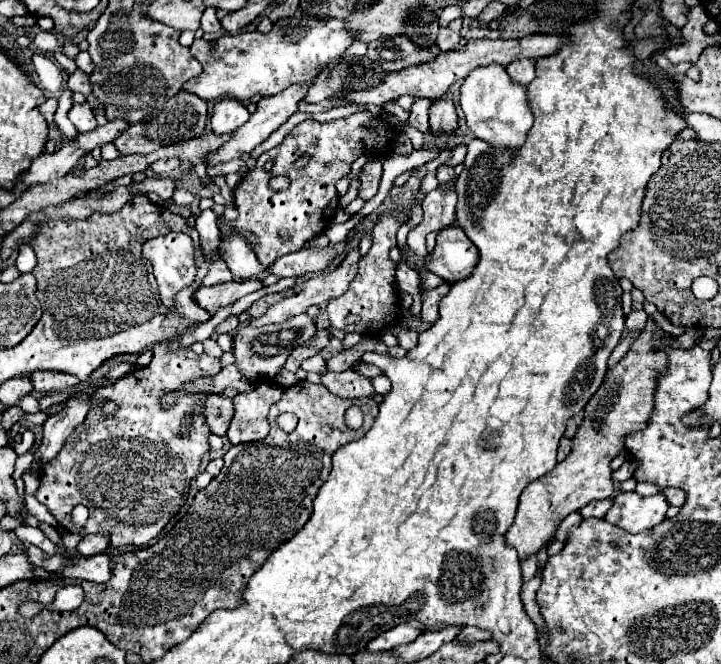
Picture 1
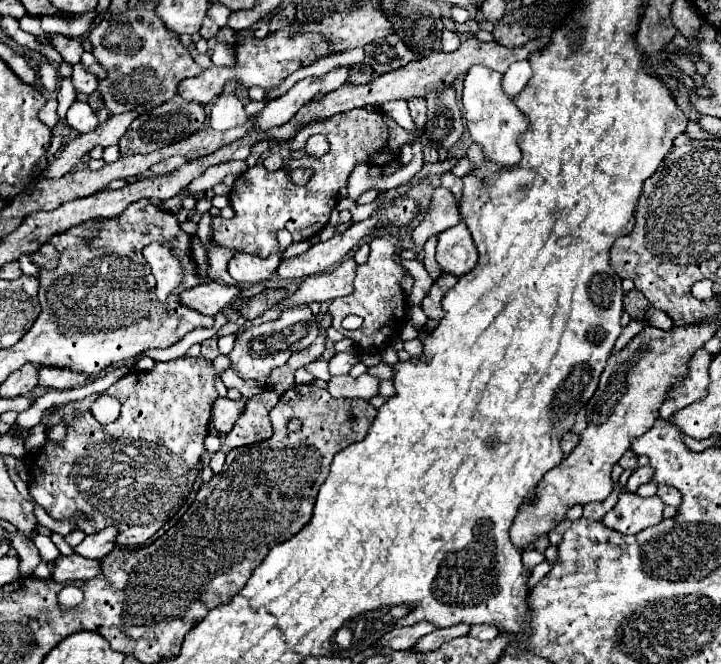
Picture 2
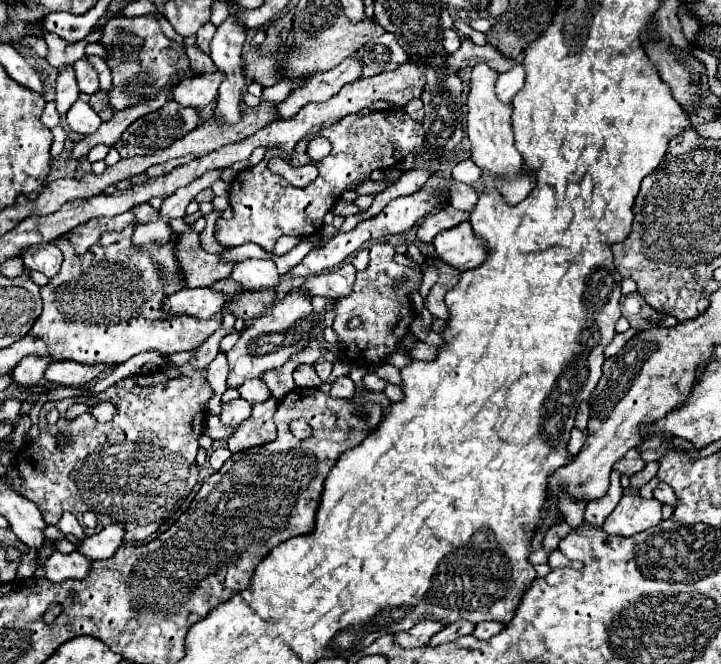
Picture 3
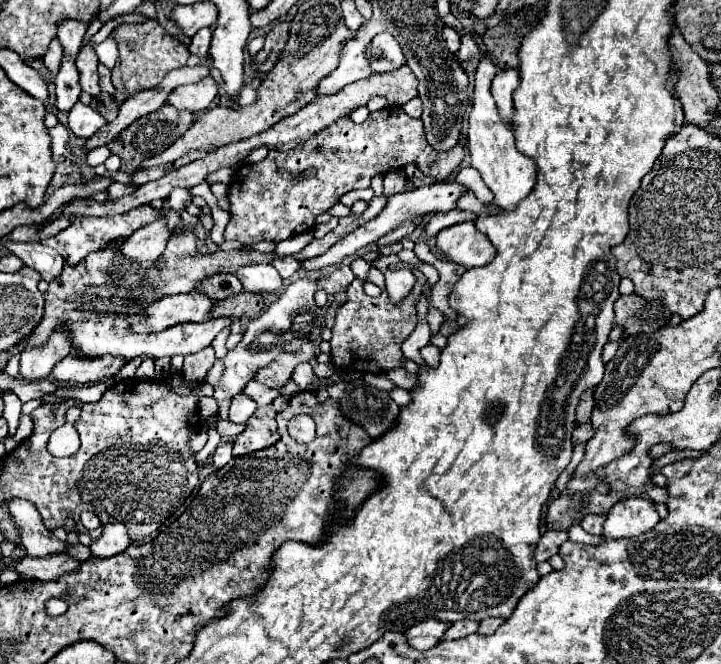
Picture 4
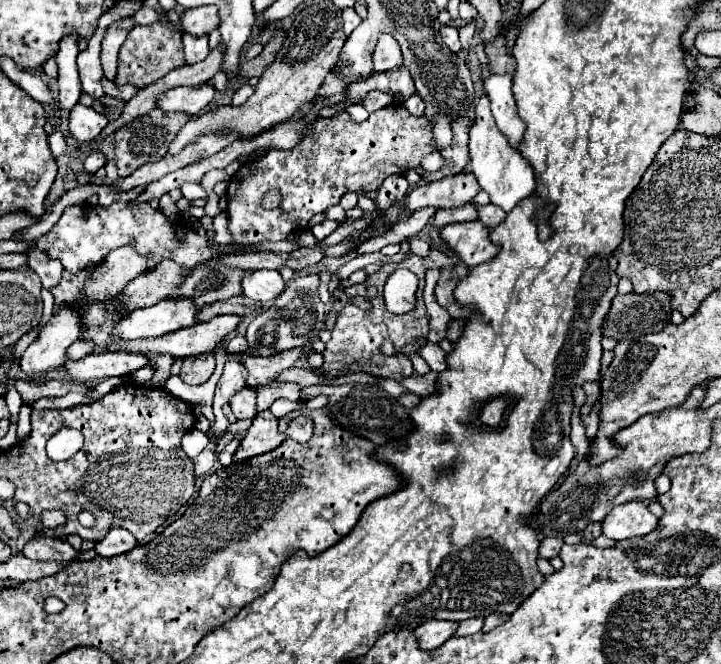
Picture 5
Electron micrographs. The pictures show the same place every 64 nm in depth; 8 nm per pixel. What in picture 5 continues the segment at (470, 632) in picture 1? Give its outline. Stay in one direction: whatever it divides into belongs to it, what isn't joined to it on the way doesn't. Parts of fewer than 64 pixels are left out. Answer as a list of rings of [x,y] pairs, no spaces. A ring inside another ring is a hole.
[[[496,612],[496,614],[490,614],[486,620],[484,620],[484,632],[490,632],[492,628],[496,628],[496,626],[500,626],[502,622],[506,622],[510,616],[508,614],[500,614],[500,612]]]

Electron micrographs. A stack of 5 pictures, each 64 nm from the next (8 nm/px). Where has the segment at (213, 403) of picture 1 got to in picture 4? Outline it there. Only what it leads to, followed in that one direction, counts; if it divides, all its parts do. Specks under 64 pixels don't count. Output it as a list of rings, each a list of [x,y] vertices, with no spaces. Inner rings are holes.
[[[238,394],[234,400],[232,400],[232,406],[230,406],[230,420],[232,422],[246,422],[252,414],[256,412],[256,406],[254,406],[254,400],[246,394]]]

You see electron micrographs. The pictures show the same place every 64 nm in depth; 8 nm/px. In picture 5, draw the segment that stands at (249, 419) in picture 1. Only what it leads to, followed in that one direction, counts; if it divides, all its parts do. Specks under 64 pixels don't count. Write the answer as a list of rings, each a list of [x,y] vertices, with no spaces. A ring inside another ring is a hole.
[[[266,410],[254,418],[254,424],[248,428],[246,436],[242,438],[242,442],[234,454],[234,460],[242,462],[248,458],[266,454],[266,452],[278,448],[284,440],[286,440],[286,436],[282,436],[278,432],[276,416],[270,410]]]

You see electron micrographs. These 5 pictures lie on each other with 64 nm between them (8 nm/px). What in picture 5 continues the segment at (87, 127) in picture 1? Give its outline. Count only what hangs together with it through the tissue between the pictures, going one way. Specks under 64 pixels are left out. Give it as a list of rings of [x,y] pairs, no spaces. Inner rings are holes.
[[[76,104],[70,112],[70,134],[78,140],[78,142],[92,142],[94,138],[100,136],[100,132],[108,126],[106,116],[98,114],[94,108]]]

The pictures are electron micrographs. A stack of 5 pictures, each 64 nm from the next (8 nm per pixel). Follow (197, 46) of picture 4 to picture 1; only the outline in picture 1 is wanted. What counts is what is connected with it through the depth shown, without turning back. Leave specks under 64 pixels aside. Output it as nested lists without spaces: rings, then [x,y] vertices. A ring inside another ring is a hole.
[[[206,8],[204,10],[204,16],[202,16],[202,30],[206,34],[212,34],[212,32],[220,32],[220,22],[216,20],[216,8]]]

